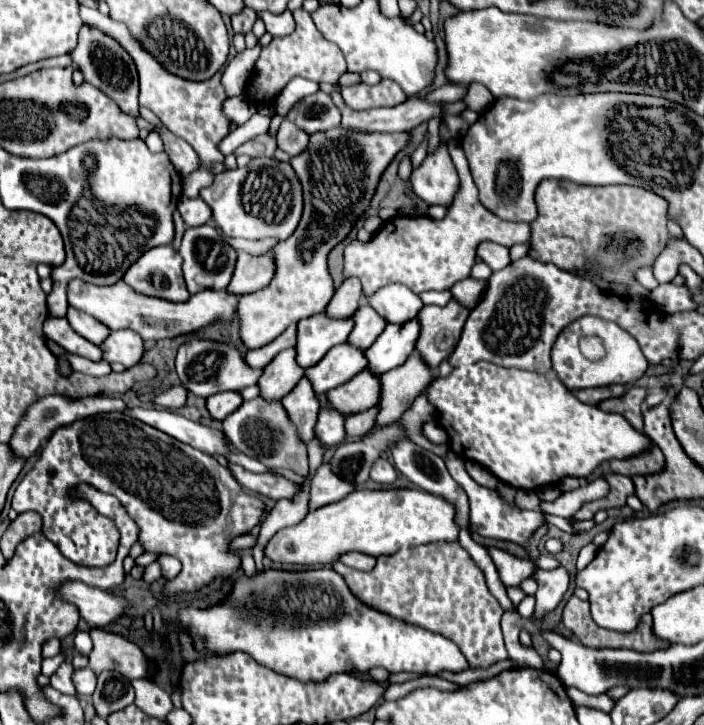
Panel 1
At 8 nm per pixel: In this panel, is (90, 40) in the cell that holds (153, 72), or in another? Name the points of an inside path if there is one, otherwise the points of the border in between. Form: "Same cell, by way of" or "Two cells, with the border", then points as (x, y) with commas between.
Two cells, with the border (84, 26), (92, 27), (94, 30), (115, 39), (129, 53), (138, 71), (140, 87), (138, 102), (140, 106)

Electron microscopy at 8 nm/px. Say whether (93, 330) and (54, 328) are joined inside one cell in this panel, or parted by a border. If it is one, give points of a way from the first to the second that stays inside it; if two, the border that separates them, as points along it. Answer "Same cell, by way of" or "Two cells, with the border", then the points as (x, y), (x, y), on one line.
Two cells, with the border (65, 318), (67, 318), (69, 325), (75, 333), (84, 337), (87, 341), (100, 346)

